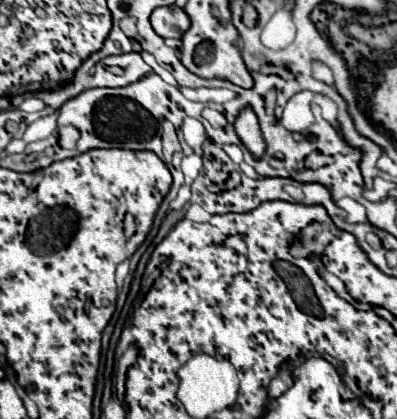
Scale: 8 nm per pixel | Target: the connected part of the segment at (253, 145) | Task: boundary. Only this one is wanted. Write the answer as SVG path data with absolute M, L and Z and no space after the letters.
M250 108L242 110L240 116L238 116L238 120L234 122L234 126L236 126L236 132L238 132L242 144L244 144L254 156L260 158L260 156L264 154L266 144L264 144L264 140L262 140L262 136L260 136L260 128L258 128L256 114L254 114Z

